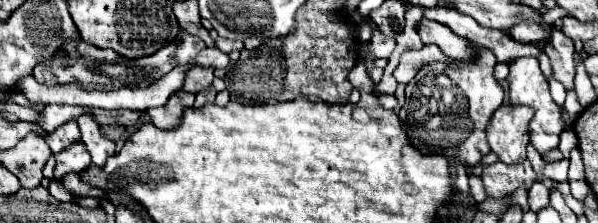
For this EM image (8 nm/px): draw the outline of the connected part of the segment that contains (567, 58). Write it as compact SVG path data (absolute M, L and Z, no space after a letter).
M550 29L550 37L548 43L544 45L544 53L550 57L552 61L552 69L554 69L554 79L564 83L566 89L572 87L574 81L574 43L570 37L562 35L562 31L558 29Z

